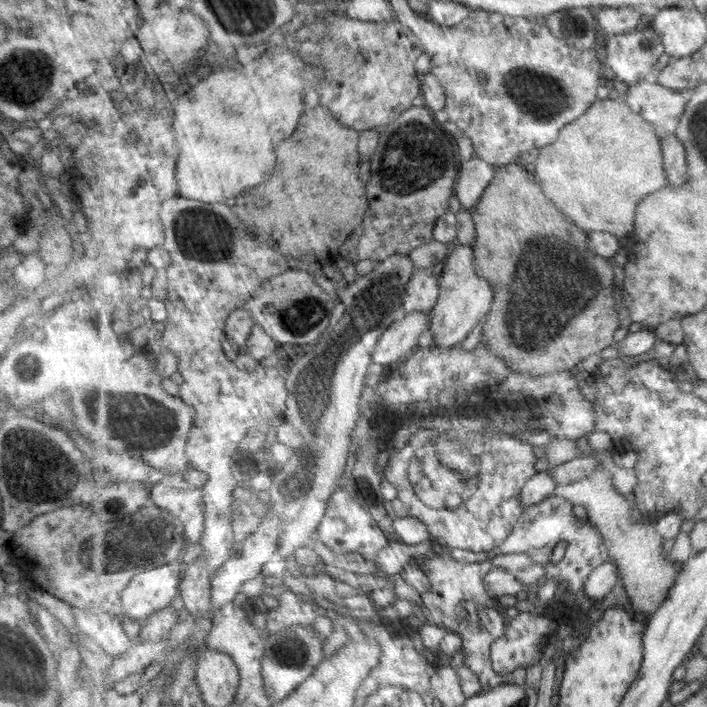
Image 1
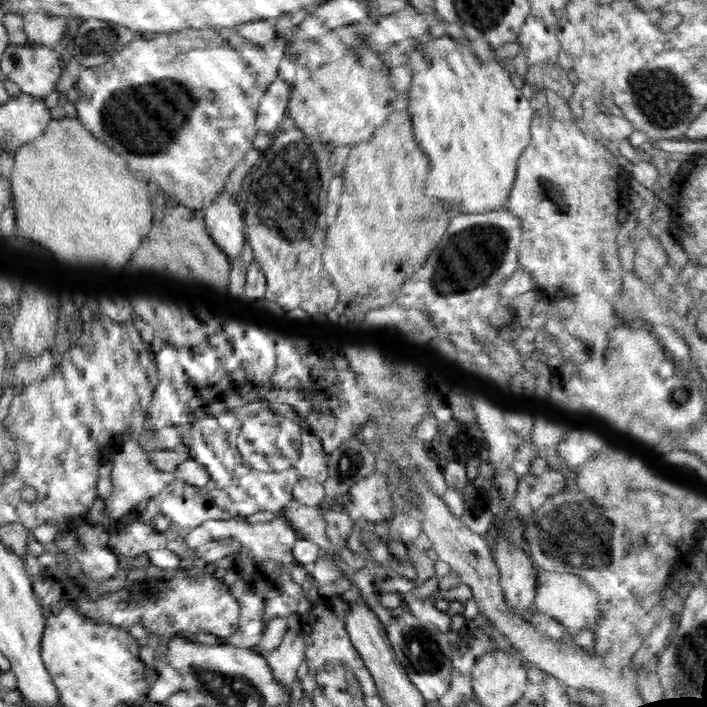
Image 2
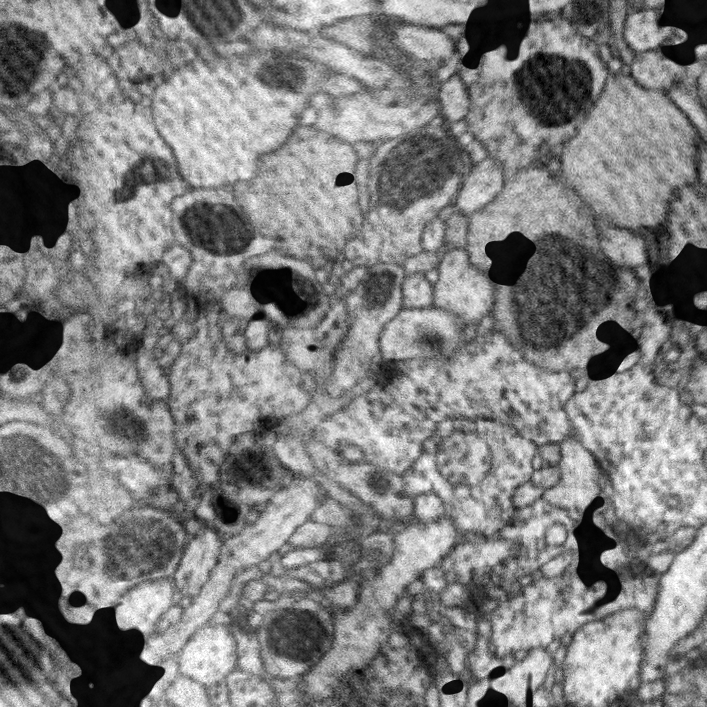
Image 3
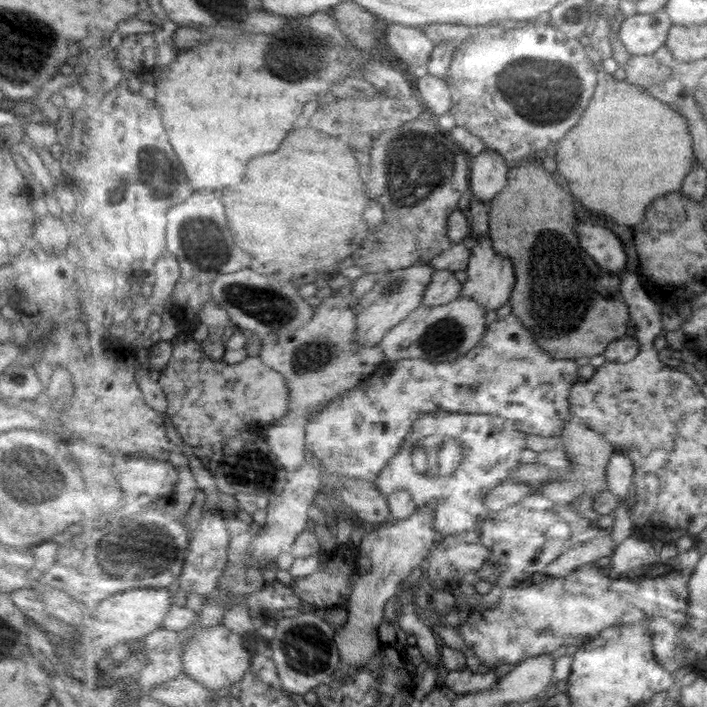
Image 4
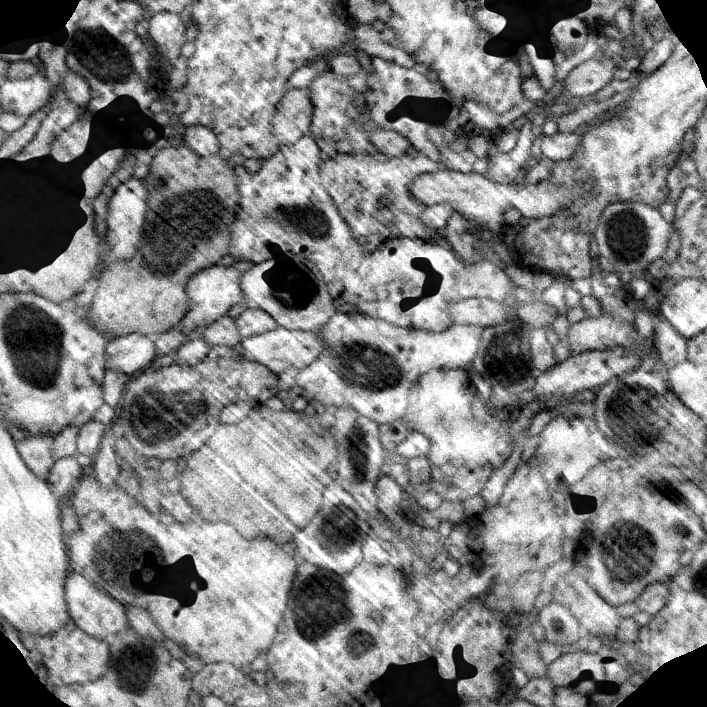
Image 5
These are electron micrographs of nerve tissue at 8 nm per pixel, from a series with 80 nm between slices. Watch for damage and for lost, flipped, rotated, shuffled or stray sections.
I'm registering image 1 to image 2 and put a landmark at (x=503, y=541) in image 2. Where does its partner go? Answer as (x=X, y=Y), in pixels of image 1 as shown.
(x=210, y=541)

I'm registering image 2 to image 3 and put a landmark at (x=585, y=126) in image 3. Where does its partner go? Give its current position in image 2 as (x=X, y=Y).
(x=115, y=166)

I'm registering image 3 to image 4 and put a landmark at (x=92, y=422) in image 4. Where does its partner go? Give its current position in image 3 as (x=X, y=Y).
(x=92, y=415)

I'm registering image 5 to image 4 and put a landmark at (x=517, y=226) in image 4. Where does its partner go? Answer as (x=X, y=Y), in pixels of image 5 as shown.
(x=161, y=298)

